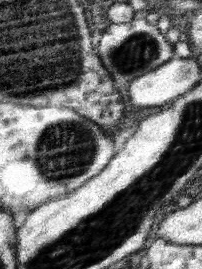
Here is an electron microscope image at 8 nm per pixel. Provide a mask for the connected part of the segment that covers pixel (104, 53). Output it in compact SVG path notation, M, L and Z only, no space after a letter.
M135 18L129 23L111 24L99 33L99 53L106 68L115 79L134 79L155 71L175 57L175 48L167 40L159 26L152 25L147 19Z

